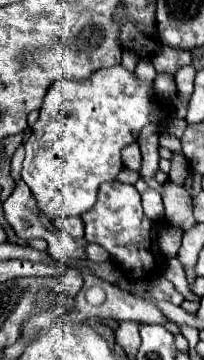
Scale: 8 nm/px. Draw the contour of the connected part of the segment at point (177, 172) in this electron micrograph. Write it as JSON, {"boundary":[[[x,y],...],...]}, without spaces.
{"boundary":[[[174,154],[172,158],[172,170],[170,170],[170,182],[176,182],[178,186],[184,184],[186,176],[188,176],[188,162],[182,154]]]}

